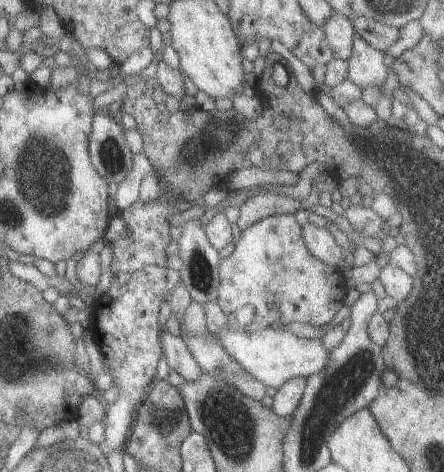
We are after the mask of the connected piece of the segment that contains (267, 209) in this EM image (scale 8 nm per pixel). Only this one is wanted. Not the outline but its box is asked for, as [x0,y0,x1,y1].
[235,189,301,230]

